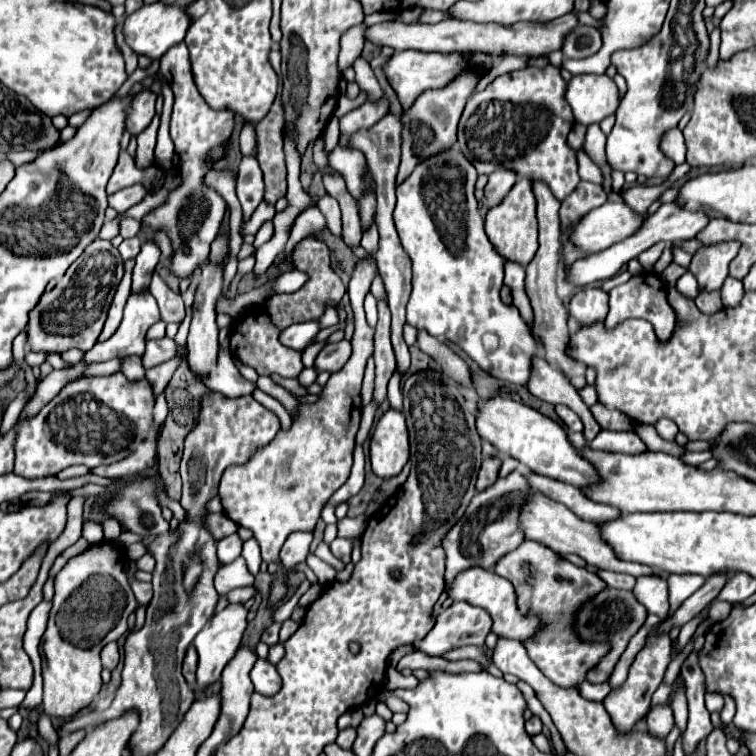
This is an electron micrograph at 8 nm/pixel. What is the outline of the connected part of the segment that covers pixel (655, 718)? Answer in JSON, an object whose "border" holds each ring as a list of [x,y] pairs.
{"border":[[[657,705],[647,715],[647,731],[655,739],[665,739],[673,729],[673,711],[669,705]]]}

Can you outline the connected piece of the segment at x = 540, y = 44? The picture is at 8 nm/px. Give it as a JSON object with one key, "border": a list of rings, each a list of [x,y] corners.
{"border":[[[567,13],[555,21],[547,23],[515,23],[511,27],[497,25],[497,23],[467,23],[467,21],[453,21],[445,19],[435,25],[423,23],[403,23],[403,21],[387,21],[379,25],[371,25],[365,29],[365,41],[379,45],[379,47],[393,47],[395,51],[415,49],[415,51],[439,51],[439,53],[455,53],[455,51],[507,51],[507,55],[531,55],[541,57],[549,55],[551,51],[559,51],[567,33],[577,27],[577,17]]]}

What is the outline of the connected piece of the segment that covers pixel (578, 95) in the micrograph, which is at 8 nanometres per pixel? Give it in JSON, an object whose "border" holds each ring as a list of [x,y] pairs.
{"border":[[[573,75],[567,83],[565,101],[571,105],[575,121],[581,125],[601,123],[619,107],[619,91],[611,77],[603,75]]]}

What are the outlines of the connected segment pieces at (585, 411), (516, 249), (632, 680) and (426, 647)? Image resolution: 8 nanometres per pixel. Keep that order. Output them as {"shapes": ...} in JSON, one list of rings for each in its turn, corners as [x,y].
{"shapes":[[[[543,357],[531,359],[531,379],[525,387],[531,391],[531,395],[545,403],[567,405],[571,411],[575,411],[583,421],[583,435],[587,443],[599,433],[601,427],[595,423],[595,419],[591,419],[591,411],[579,397],[577,389],[559,369],[553,369]]],[[[519,179],[513,189],[507,193],[501,205],[489,209],[485,217],[485,231],[491,243],[495,245],[497,253],[509,261],[515,261],[523,267],[533,259],[537,251],[537,217],[535,217],[535,195],[533,195],[533,185],[529,179]]],[[[653,625],[649,635],[647,635],[647,643],[645,647],[637,653],[631,669],[629,669],[629,677],[627,681],[623,683],[621,689],[617,691],[611,691],[607,695],[607,699],[603,701],[607,713],[611,715],[611,721],[615,725],[615,729],[625,735],[633,729],[633,725],[647,713],[649,709],[649,703],[651,703],[651,695],[655,693],[655,689],[661,685],[663,681],[663,675],[665,675],[665,669],[667,665],[671,663],[671,639],[667,633],[659,633],[657,631],[659,625]]],[[[455,601],[437,615],[435,627],[419,643],[419,649],[427,655],[441,655],[463,645],[483,645],[489,631],[491,617],[485,609],[473,607],[467,601]]]]}

